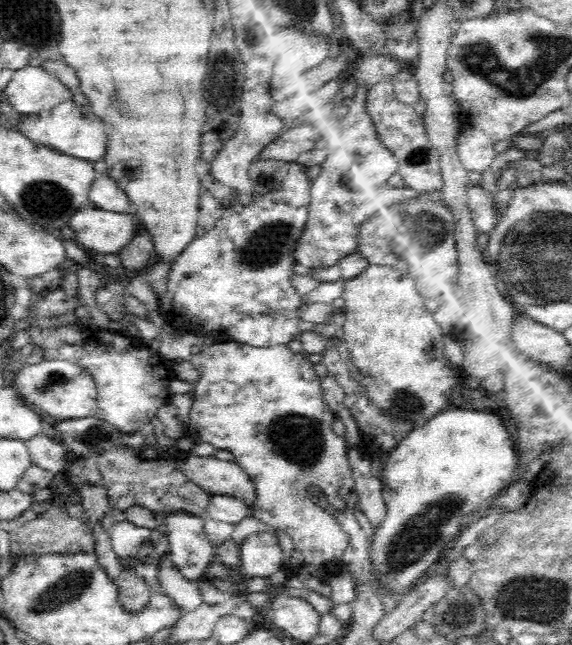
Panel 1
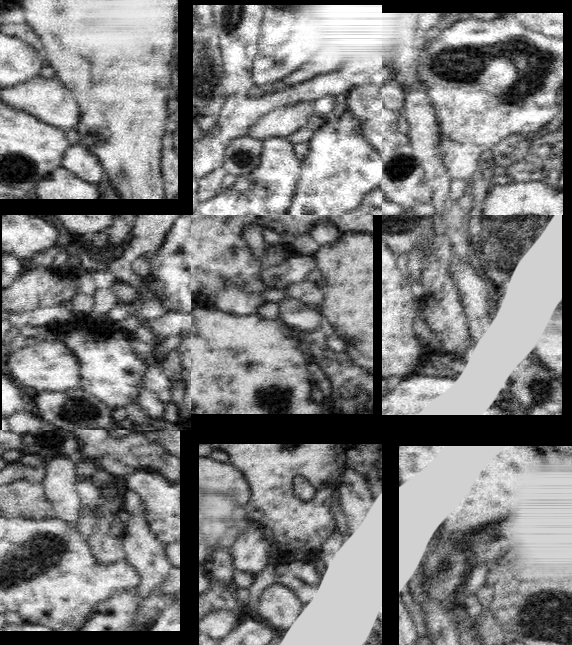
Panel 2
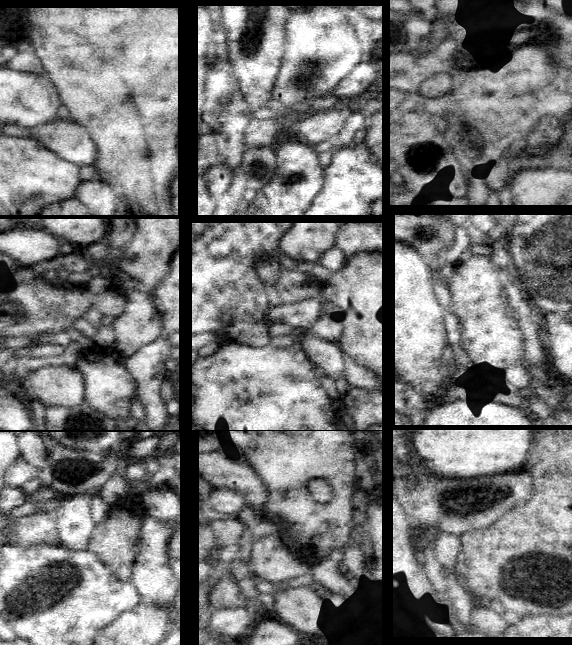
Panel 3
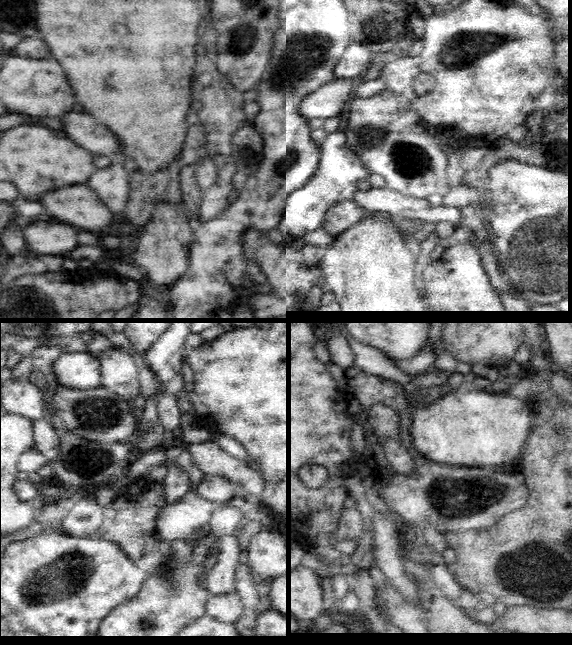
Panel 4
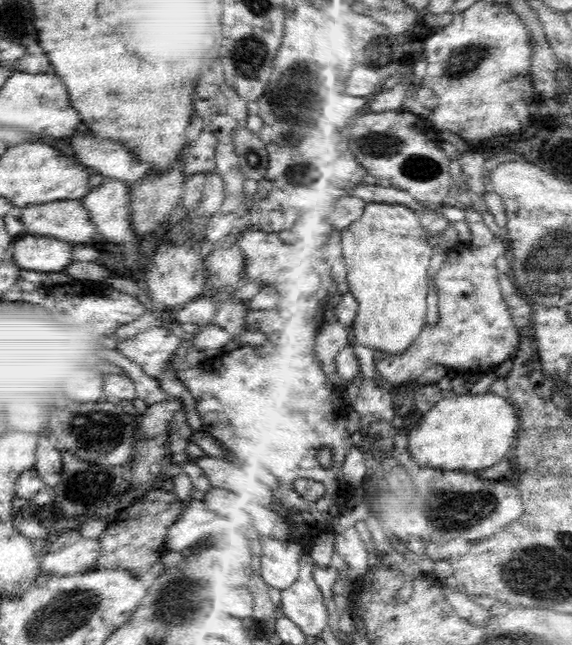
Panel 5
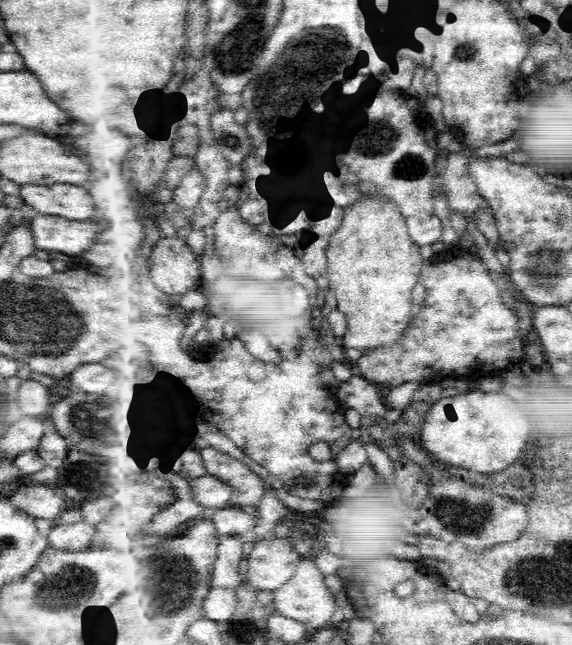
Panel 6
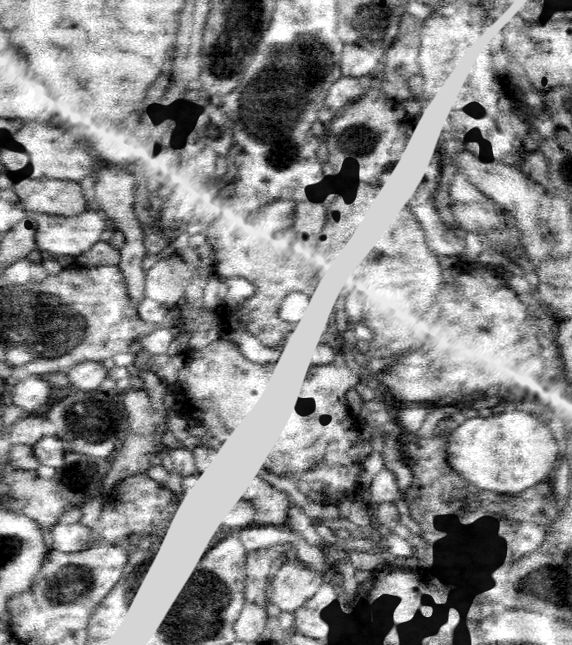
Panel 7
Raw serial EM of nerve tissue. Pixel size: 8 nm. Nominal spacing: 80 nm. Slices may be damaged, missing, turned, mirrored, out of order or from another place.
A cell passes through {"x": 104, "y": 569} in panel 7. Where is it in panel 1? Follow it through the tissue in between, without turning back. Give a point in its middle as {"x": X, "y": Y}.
{"x": 62, "y": 600}

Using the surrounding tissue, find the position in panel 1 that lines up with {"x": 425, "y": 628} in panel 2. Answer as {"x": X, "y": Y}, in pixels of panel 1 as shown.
{"x": 392, "y": 600}

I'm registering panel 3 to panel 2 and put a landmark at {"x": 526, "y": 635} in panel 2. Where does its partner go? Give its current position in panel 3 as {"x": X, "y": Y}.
{"x": 507, "y": 599}

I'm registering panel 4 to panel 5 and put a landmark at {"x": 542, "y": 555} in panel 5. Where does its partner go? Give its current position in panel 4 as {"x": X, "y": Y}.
{"x": 541, "y": 551}

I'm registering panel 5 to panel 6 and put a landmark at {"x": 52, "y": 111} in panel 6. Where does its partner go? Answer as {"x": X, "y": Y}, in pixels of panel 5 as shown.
{"x": 65, "y": 116}

